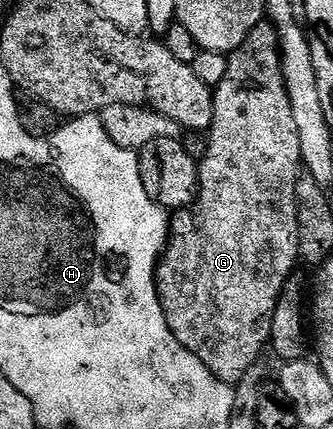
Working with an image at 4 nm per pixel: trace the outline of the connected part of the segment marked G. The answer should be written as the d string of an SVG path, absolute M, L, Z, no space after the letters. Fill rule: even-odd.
M263 20L237 47L234 53L227 58L227 70L225 71L225 80L220 85L214 86L215 95L215 114L213 123L207 137L207 150L199 161L199 194L197 199L187 209L178 210L170 218L169 232L167 235L167 244L159 258L159 268L155 271L155 286L159 292L159 302L165 311L165 319L169 323L169 331L217 379L221 379L227 385L235 387L238 382L244 378L245 371L264 356L263 348L268 348L271 339L271 324L275 308L279 302L279 297L283 293L283 288L287 286L288 281L292 280L295 264L300 264L299 253L299 229L298 229L298 199L297 187L301 176L301 166L303 165L303 156L301 155L301 139L297 135L297 123L293 119L293 107L289 103L289 91L285 87L283 78L283 61L279 57L279 33L271 24L270 20Z

